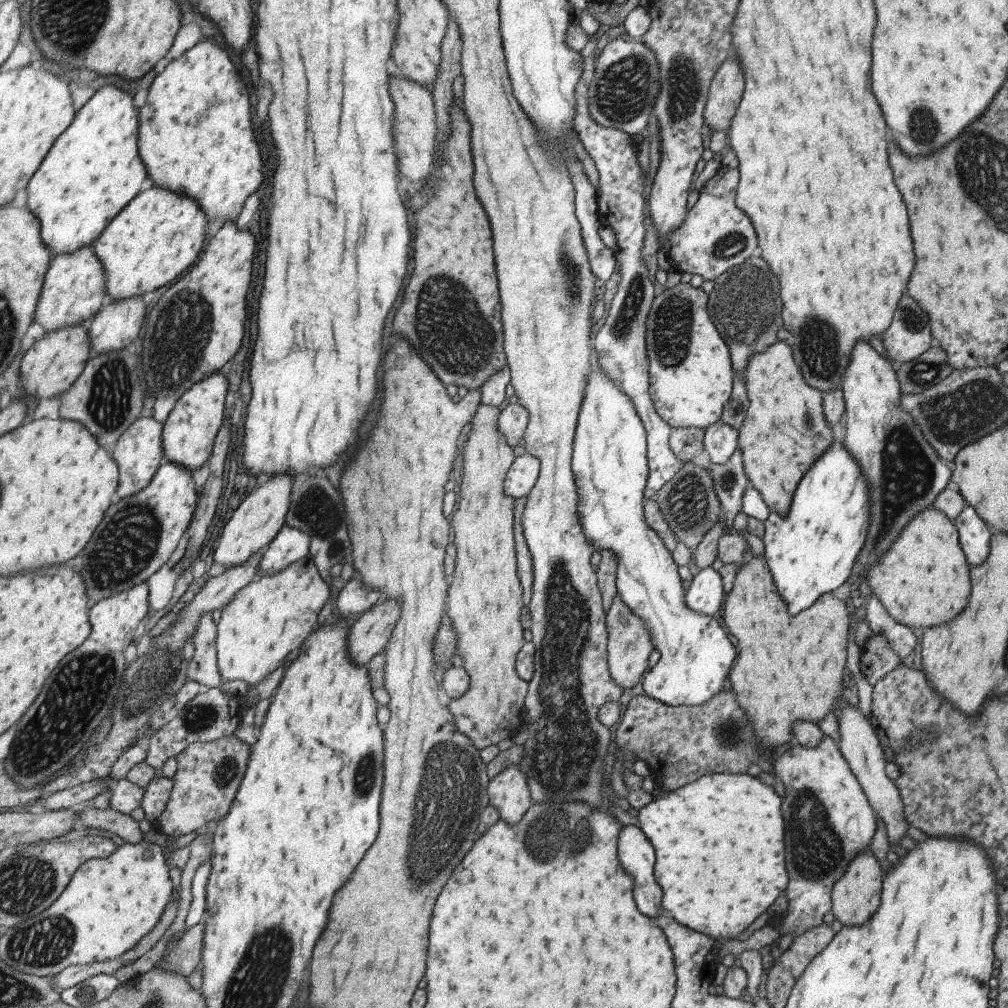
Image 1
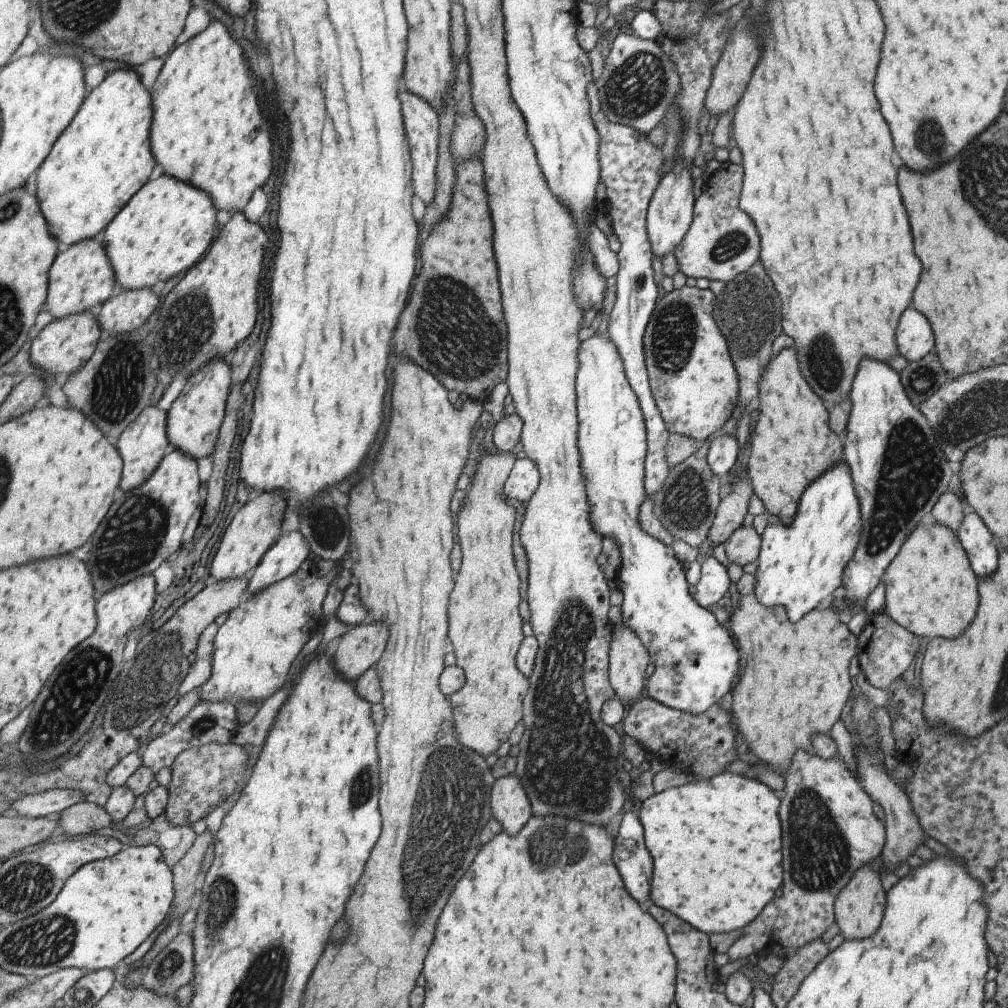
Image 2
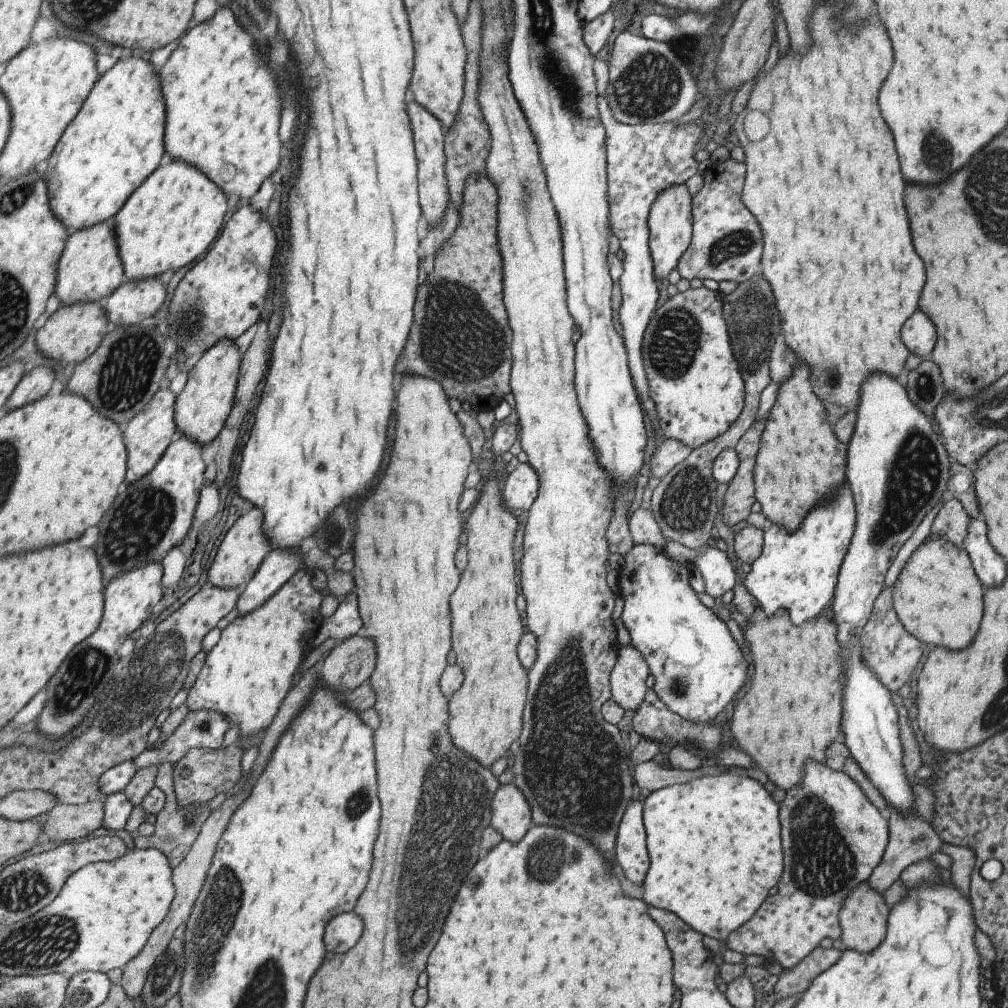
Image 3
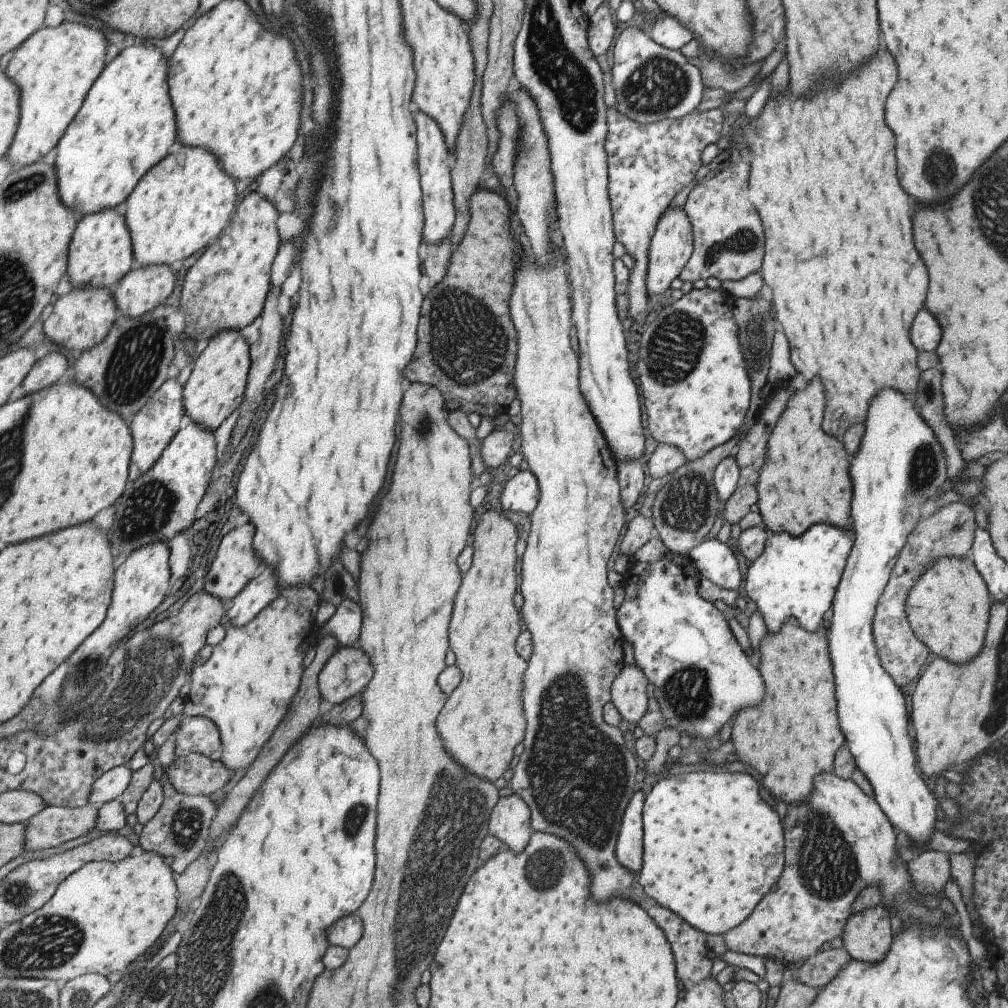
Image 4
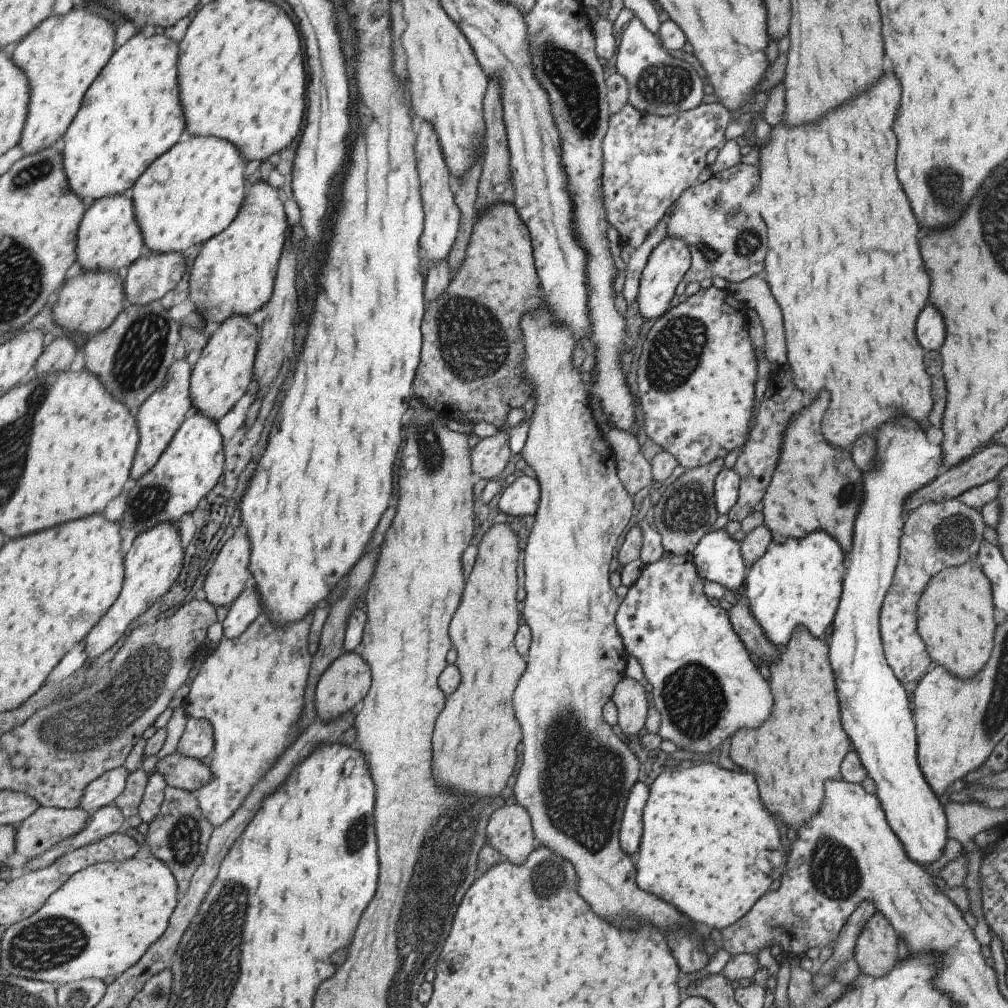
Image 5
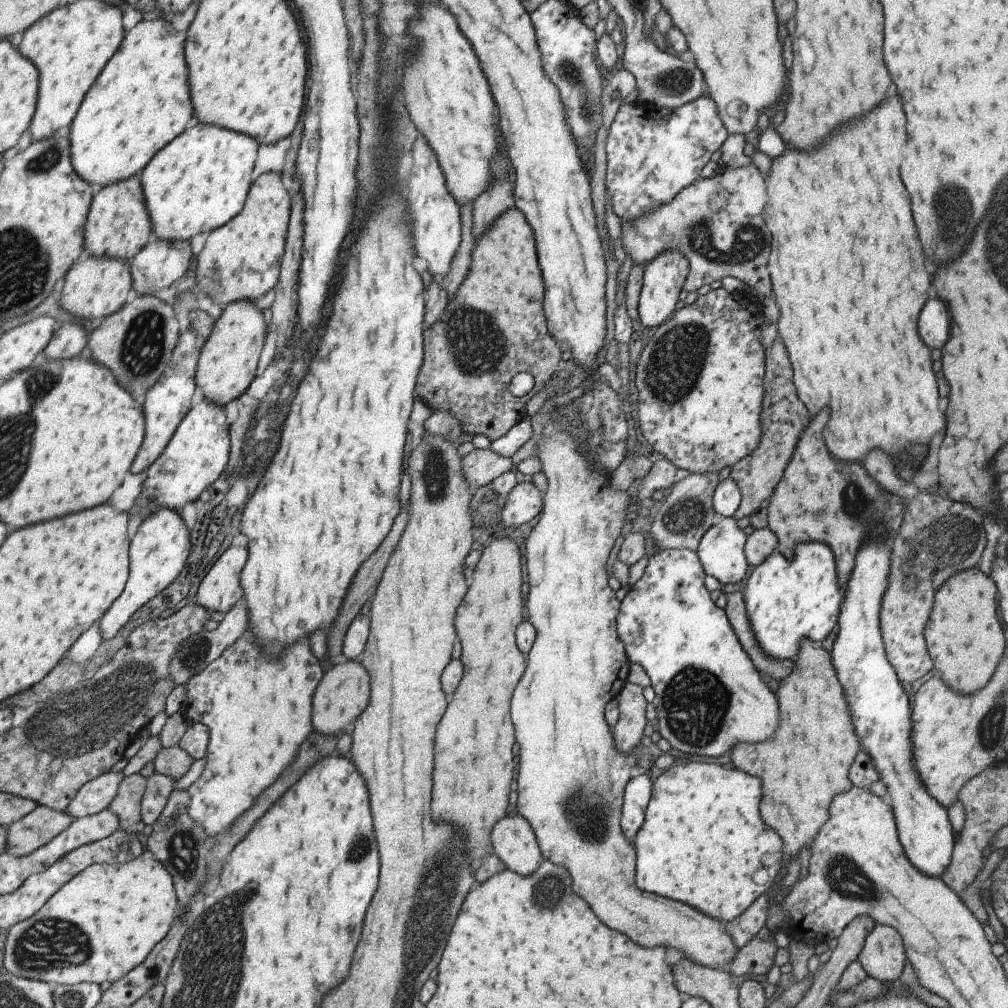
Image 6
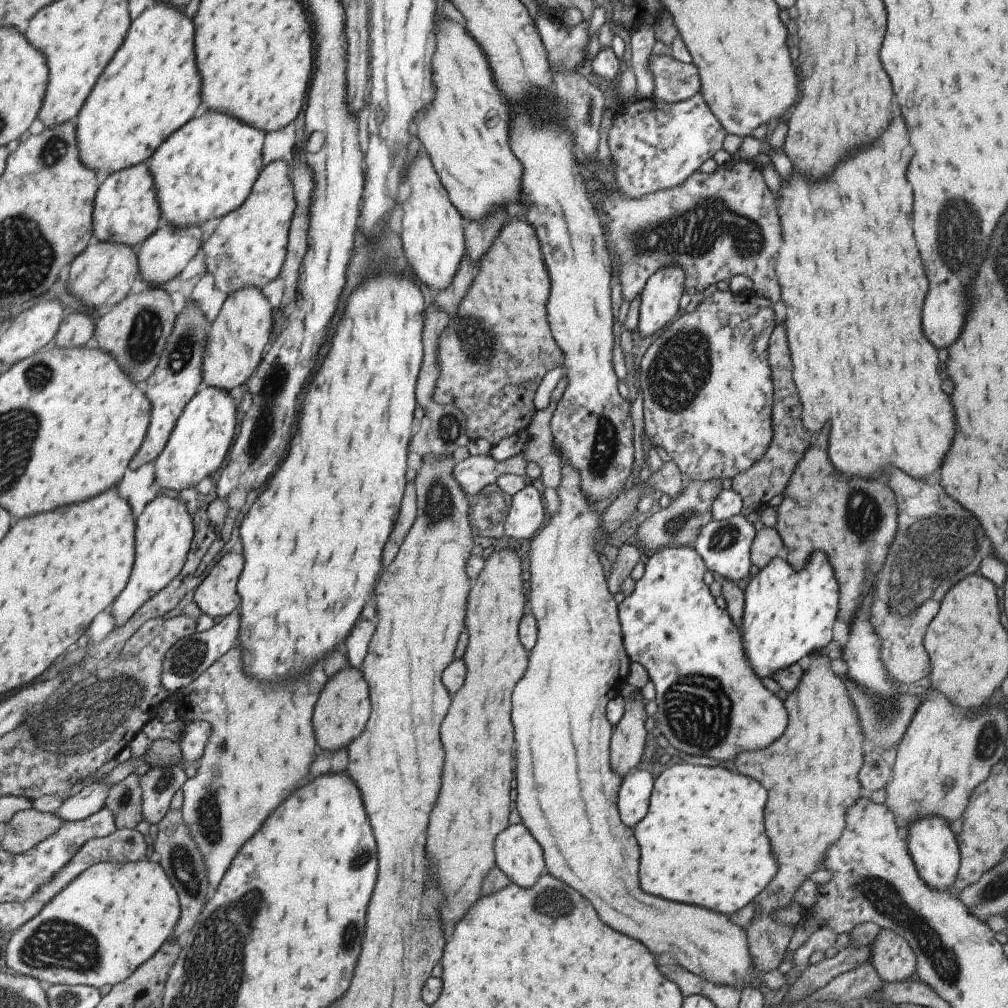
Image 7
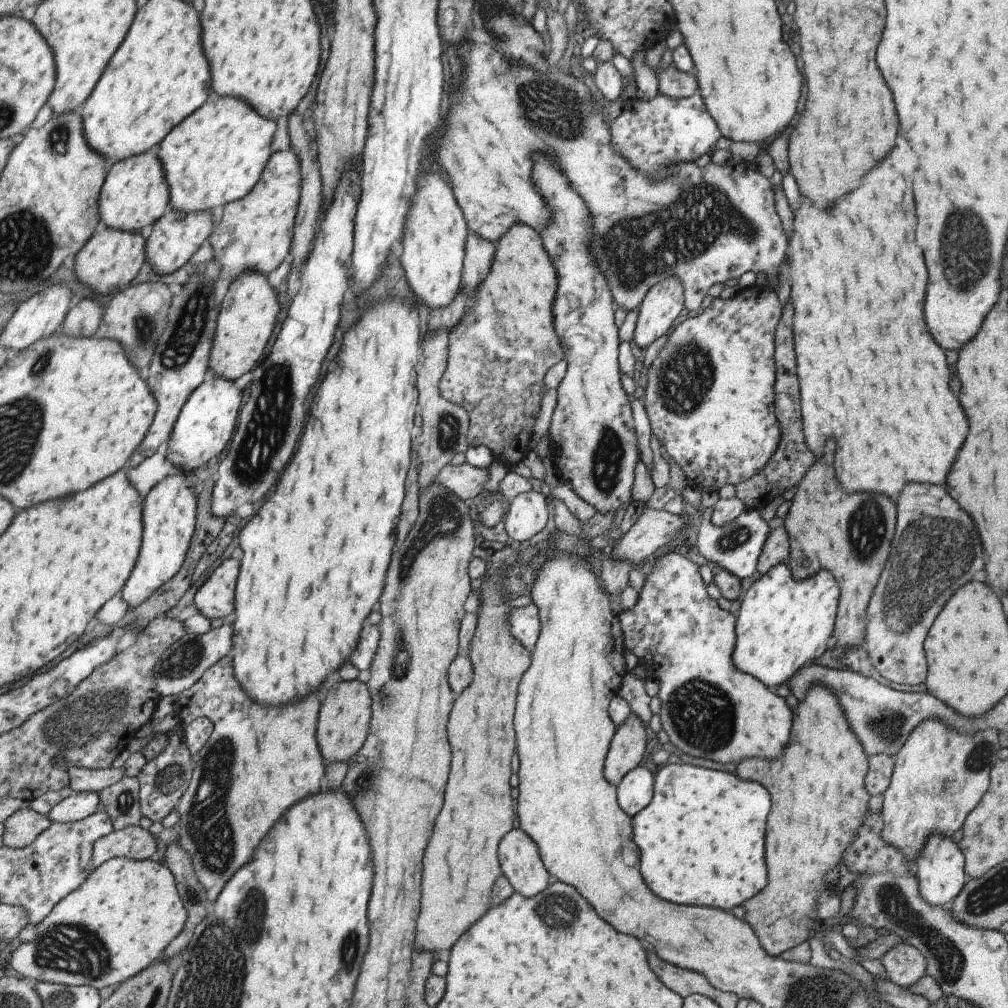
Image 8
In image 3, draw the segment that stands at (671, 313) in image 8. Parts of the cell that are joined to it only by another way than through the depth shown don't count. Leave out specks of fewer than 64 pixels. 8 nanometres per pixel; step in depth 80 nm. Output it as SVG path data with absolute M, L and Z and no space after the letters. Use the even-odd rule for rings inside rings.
M675 184L667 188L665 192L659 192L649 216L647 216L647 228L649 228L649 256L653 267L653 278L657 282L666 279L669 272L677 268L681 256L685 254L689 242L692 240L692 216L690 206L691 196L688 194L685 184Z

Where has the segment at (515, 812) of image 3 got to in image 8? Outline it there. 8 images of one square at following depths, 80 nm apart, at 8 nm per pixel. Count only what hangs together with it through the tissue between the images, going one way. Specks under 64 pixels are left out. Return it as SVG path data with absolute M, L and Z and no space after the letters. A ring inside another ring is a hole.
M519 828L509 830L499 842L499 864L503 864L502 875L509 880L513 890L526 897L535 896L535 893L541 892L552 880L540 859L537 845Z

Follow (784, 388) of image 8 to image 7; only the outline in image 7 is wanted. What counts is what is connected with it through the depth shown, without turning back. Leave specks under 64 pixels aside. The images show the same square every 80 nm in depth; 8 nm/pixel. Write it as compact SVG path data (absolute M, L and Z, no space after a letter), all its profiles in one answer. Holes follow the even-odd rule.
M784 321L773 327L767 345L767 364L772 378L772 409L770 419L772 433L765 452L750 466L735 474L732 480L733 489L742 498L743 504L739 515L747 516L749 512L758 511L767 502L777 496L786 487L795 463L812 442L812 434L804 429L800 414L802 406L792 379L792 362L789 358Z

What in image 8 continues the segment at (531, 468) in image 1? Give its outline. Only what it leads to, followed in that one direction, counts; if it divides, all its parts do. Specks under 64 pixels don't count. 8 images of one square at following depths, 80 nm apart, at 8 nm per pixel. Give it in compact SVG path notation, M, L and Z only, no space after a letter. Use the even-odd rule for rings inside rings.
M532 488L509 501L503 522L509 540L522 542L543 530L549 518L543 491Z

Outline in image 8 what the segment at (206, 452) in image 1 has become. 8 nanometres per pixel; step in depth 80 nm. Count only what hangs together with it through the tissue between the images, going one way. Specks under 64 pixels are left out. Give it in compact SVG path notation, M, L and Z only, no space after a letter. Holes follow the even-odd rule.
M247 271L238 277L229 286L226 296L221 304L218 316L218 330L214 336L214 346L210 354L210 371L214 376L230 381L236 381L251 373L263 360L265 360L265 350L269 346L269 340L275 332L279 314L281 314L281 297L275 294L275 286L272 286L265 275L258 272Z

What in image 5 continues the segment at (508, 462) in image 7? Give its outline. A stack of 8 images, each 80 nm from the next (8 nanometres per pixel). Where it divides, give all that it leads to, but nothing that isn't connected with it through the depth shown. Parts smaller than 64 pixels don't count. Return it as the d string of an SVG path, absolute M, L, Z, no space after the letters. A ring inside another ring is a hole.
M503 431L482 438L471 449L471 470L477 478L491 478L499 474L511 456L508 438Z

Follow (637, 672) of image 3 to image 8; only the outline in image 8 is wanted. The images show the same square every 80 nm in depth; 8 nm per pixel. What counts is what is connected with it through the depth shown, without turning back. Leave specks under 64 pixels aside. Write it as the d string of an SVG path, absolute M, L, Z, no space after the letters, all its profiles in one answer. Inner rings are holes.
M632 711L610 740L605 757L603 774L616 786L631 769L641 762L645 750L645 729L639 717Z

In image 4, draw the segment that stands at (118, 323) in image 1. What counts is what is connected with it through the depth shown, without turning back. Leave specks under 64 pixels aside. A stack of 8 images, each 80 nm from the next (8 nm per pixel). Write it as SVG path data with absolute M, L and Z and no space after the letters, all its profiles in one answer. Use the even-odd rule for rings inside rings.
M136 266L113 289L119 315L138 319L140 316L153 312L161 304L164 305L175 290L176 271L177 266Z

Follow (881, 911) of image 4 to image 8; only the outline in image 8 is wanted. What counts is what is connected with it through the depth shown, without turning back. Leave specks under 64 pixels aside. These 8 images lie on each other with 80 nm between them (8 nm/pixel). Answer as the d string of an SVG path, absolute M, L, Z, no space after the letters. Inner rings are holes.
M898 943L886 950L879 962L883 966L886 979L898 987L906 988L925 975L925 959L909 943Z

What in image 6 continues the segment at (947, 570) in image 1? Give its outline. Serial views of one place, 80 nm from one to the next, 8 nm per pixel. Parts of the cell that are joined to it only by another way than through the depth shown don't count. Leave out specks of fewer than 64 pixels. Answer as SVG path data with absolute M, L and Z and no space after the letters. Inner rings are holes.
M977 567L952 574L934 592L922 635L935 675L941 676L941 680L949 688L955 688L955 692L968 695L982 689L1001 656L1003 634L1000 622L997 622L995 596L994 582Z

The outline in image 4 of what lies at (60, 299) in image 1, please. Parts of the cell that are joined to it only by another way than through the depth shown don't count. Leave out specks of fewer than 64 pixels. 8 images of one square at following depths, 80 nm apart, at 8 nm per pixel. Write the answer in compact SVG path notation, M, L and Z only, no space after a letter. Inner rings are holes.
M124 205L87 215L76 226L68 252L67 276L72 289L113 290L137 266Z

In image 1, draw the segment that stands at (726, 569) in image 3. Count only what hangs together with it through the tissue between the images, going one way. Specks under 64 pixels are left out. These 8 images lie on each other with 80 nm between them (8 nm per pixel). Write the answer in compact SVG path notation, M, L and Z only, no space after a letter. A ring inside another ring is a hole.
M711 567L693 574L691 584L684 591L683 604L691 612L713 617L723 602L723 588L719 574Z

